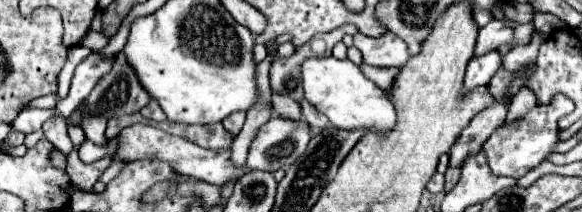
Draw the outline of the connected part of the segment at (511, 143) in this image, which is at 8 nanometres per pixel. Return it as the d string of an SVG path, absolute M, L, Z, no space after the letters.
M536 105L524 117L512 123L502 123L484 143L482 151L488 157L488 165L496 175L508 175L518 179L526 175L530 169L534 169L536 165L540 165L542 161L546 161L546 157L554 153L554 147L558 143L560 143L560 129L556 121L548 115L548 107Z

